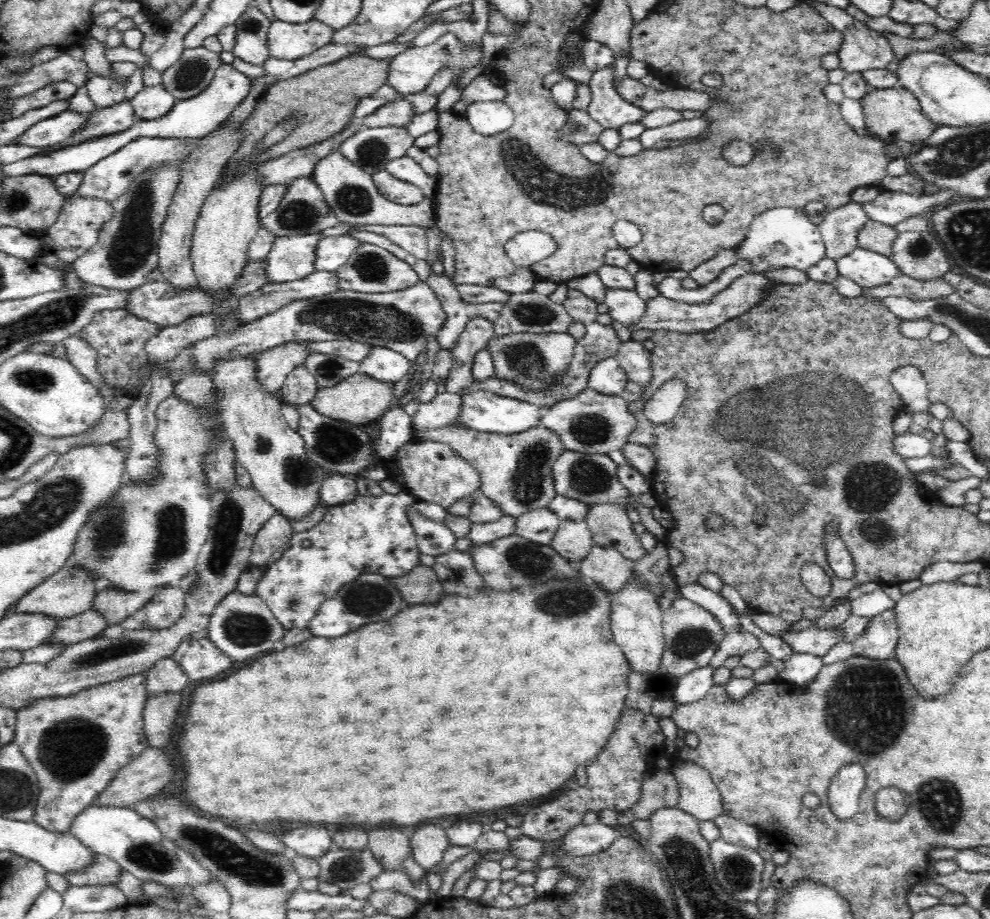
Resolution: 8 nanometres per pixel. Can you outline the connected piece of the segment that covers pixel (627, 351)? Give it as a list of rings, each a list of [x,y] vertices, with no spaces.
[[[620,342],[615,357],[627,372],[630,381],[646,388],[653,377],[651,352],[640,342]]]

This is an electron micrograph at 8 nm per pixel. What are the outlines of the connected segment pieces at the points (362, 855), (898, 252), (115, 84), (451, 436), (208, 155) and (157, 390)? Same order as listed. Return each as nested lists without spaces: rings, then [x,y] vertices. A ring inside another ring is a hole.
[[[333,844],[317,861],[320,865],[317,878],[335,884],[342,891],[370,883],[372,878],[383,872],[382,865],[372,857],[368,848],[361,851],[342,850]]]
[[[927,230],[898,233],[890,257],[901,275],[916,280],[938,279],[954,269],[940,240]]]
[[[116,62],[111,64],[110,74],[98,74],[97,72],[86,72],[85,85],[88,94],[100,109],[118,104],[126,98],[125,92],[127,82],[138,67],[130,62]]]
[[[542,423],[514,434],[480,432],[460,424],[450,424],[438,430],[420,431],[416,436],[422,441],[449,444],[468,464],[476,468],[481,476],[482,494],[499,504],[506,515],[518,518],[527,512],[546,508],[557,495],[553,468],[567,448],[556,432]]]
[[[230,125],[225,129],[212,131],[201,142],[201,145],[183,162],[180,174],[181,181],[169,206],[169,211],[162,227],[159,242],[159,268],[162,274],[162,282],[171,284],[177,290],[198,290],[199,284],[194,273],[190,258],[193,234],[197,218],[204,201],[213,191],[222,175],[222,168],[232,156],[232,152],[240,146],[240,135],[238,125]]]
[[[210,313],[194,316],[190,322],[177,326],[168,326],[162,328],[159,334],[152,336],[145,344],[147,367],[145,373],[148,373],[146,380],[143,380],[140,394],[133,400],[132,405],[126,410],[127,417],[131,426],[129,430],[130,448],[125,460],[126,480],[132,485],[141,485],[142,483],[151,483],[155,481],[163,472],[161,471],[161,458],[159,448],[155,443],[157,431],[157,407],[170,396],[172,392],[172,379],[167,364],[172,362],[188,344],[198,343],[199,341],[215,336],[217,324],[215,324],[214,315]]]

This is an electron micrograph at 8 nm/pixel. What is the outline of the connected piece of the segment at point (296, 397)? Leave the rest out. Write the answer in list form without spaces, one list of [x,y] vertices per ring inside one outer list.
[[[302,364],[288,374],[282,388],[279,390],[279,397],[283,402],[296,406],[309,404],[316,395],[318,388],[314,376]]]

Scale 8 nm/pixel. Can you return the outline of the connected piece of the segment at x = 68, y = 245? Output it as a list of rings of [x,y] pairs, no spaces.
[[[65,198],[64,206],[60,214],[56,216],[54,224],[48,224],[48,228],[34,230],[33,235],[40,241],[42,252],[50,252],[66,265],[72,265],[76,260],[84,256],[90,248],[98,244],[99,232],[109,220],[113,219],[115,210],[112,204],[96,199],[72,199]]]

